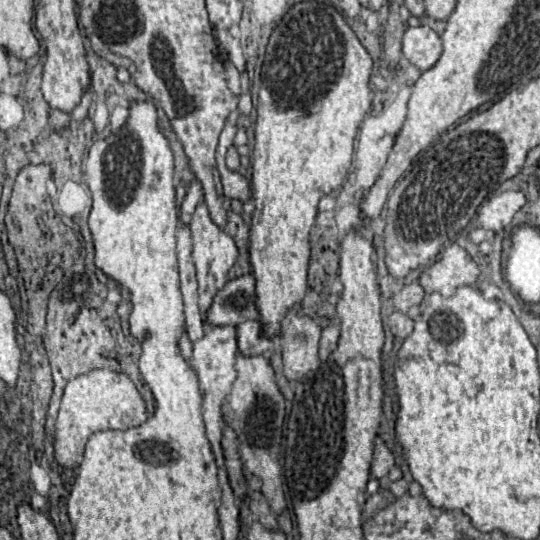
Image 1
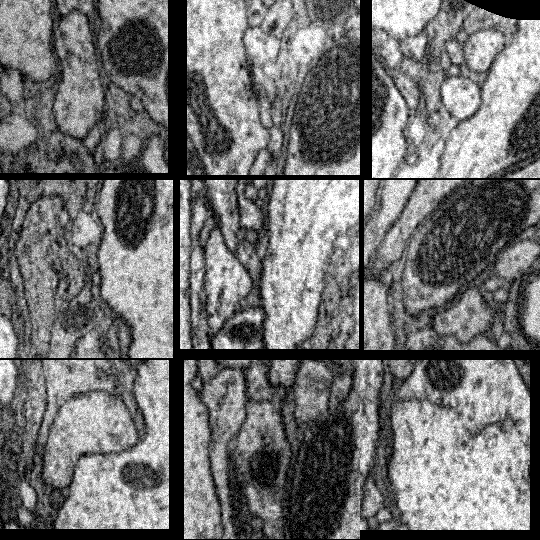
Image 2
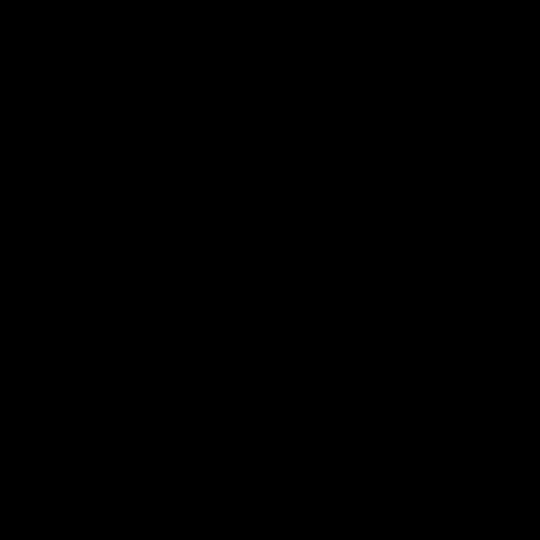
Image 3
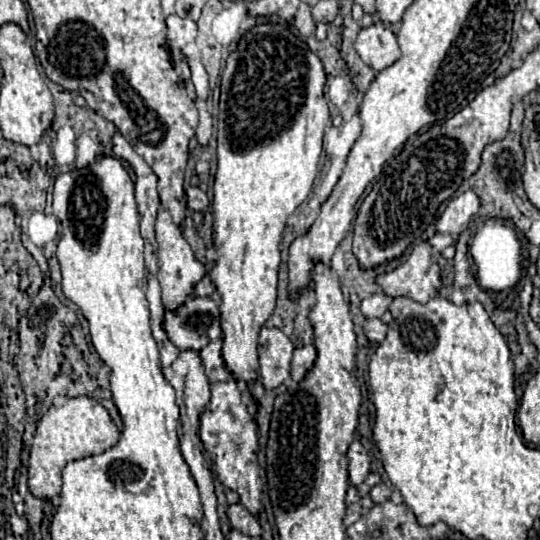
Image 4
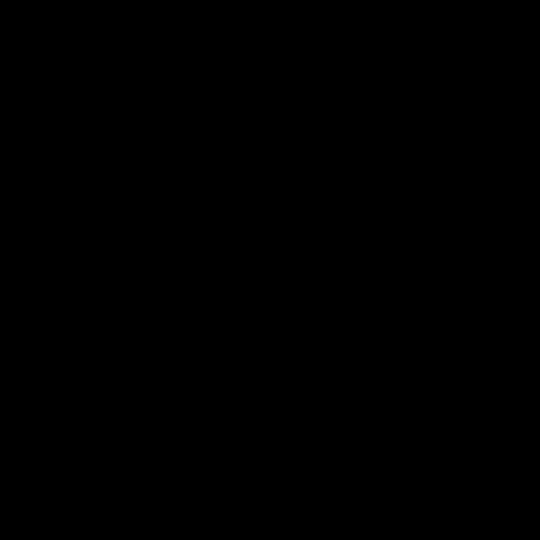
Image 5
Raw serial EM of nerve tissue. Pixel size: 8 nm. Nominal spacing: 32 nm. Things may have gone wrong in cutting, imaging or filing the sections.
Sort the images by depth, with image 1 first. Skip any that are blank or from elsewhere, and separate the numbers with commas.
1, 2, 4

